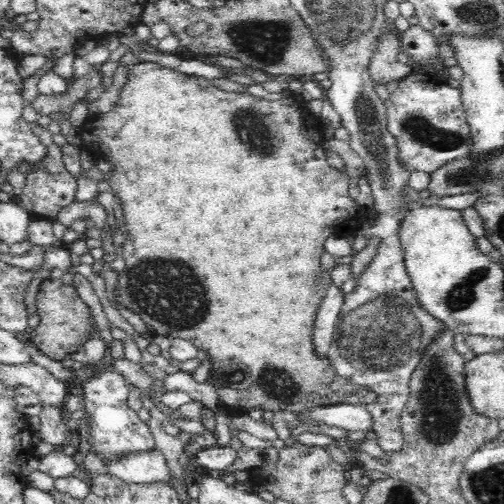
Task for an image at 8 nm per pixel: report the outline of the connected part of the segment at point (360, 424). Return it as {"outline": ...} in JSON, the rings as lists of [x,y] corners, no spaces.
{"outline":[[[348,403],[314,408],[312,414],[295,416],[294,418],[318,420],[330,426],[350,430],[350,432],[367,433],[374,426],[374,417],[372,417],[372,412],[368,411],[366,405]]]}

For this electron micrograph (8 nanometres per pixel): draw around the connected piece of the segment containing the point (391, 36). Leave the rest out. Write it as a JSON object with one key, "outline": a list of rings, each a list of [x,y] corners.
{"outline":[[[395,29],[386,34],[387,38],[383,41],[383,46],[372,62],[371,76],[376,84],[387,85],[391,82],[398,82],[406,74],[412,72],[409,63],[398,62],[398,54],[400,54],[401,49],[400,39],[396,34]]]}

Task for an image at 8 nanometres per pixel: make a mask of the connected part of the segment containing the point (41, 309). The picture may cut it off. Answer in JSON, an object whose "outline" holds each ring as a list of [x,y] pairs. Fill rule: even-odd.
{"outline":[[[57,274],[46,279],[39,286],[36,294],[36,304],[34,304],[36,314],[40,318],[38,326],[31,330],[30,340],[44,354],[55,360],[64,360],[68,358],[65,354],[73,349],[73,346],[84,344],[90,336],[91,320],[88,306],[80,299],[76,289],[70,285],[64,284]]]}

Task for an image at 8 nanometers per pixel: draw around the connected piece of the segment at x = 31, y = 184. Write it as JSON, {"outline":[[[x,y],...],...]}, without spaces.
{"outline":[[[30,122],[28,127],[30,127],[32,134],[37,136],[40,142],[50,149],[50,154],[44,158],[44,162],[40,162],[34,166],[33,169],[26,174],[26,182],[24,182],[24,186],[22,186],[22,190],[20,190],[20,196],[18,196],[16,200],[18,200],[20,206],[34,218],[54,220],[64,206],[76,199],[77,176],[66,169],[61,146],[54,143],[52,132],[50,132],[46,126],[38,124],[38,122]]]}

